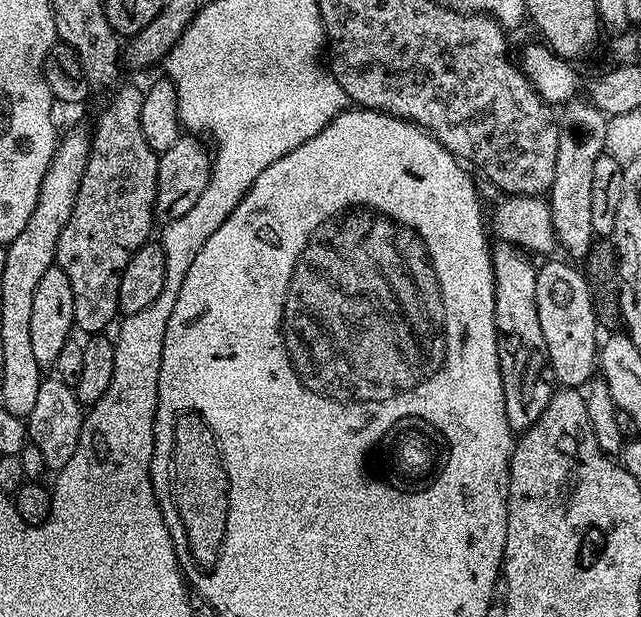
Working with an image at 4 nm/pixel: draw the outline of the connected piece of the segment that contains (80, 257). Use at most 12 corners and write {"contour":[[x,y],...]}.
{"contour":[[128,84],[92,149],[56,264],[75,327],[111,329],[149,243],[159,155]]}

